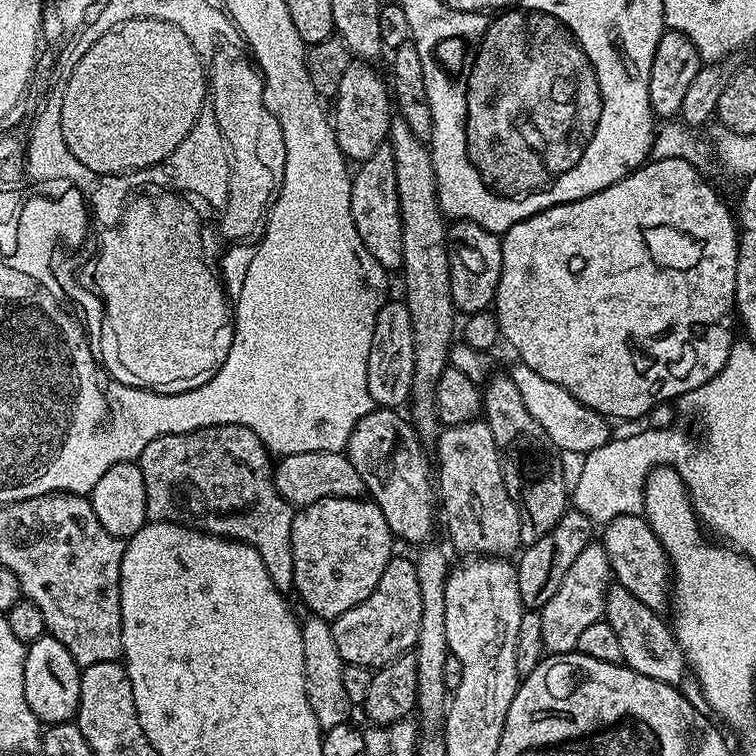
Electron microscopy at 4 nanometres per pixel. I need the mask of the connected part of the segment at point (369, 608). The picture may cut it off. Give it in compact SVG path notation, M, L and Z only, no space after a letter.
M400 554L382 570L374 594L366 602L358 602L354 610L346 610L337 620L331 621L334 643L345 664L378 669L394 658L411 653L416 647L418 626L422 622L422 590L418 590L415 563Z

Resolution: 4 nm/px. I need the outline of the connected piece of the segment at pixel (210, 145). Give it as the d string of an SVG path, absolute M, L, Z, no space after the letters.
M196 128L187 135L178 146L158 164L153 164L146 170L148 180L155 182L165 190L173 193L189 193L203 200L209 207L218 208L227 205L229 182L231 180L231 155L224 141L223 132L212 128L208 136Z

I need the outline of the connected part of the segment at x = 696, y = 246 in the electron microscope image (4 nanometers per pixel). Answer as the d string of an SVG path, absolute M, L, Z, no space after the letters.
M652 158L640 165L638 168L632 169L629 176L624 176L618 182L614 182L610 186L606 186L602 190L598 190L594 194L590 194L581 200L574 202L566 202L565 204L555 204L546 210L542 210L538 214L534 214L530 218L526 218L522 222L518 222L514 226L510 226L508 232L503 233L500 245L502 246L502 274L498 278L498 290L496 291L496 299L494 301L494 311L498 318L501 337L517 352L519 363L530 366L530 370L534 370L534 374L542 374L542 378L547 378L550 382L558 382L558 386L562 386L566 390L570 390L570 394L574 394L574 398L578 398L580 404L590 406L590 410L600 412L605 418L611 418L613 421L619 422L623 420L634 420L640 417L647 417L657 404L675 401L675 396L684 396L695 393L698 386L709 384L713 378L722 370L722 366L726 366L726 358L730 354L734 343L732 337L732 320L734 324L734 313L736 312L736 259L738 258L738 250L740 249L740 238L738 235L738 224L734 219L734 212L728 209L728 204L700 177L701 169L695 164L691 164L688 160L682 158Z

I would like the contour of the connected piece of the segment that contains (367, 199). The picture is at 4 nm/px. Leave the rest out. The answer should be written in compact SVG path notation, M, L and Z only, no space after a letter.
M385 146L374 150L370 158L366 158L355 169L352 176L352 217L354 226L358 226L358 234L362 242L366 242L366 250L374 254L376 261L385 270L403 269L402 262L402 218L396 197L396 163L391 147Z

